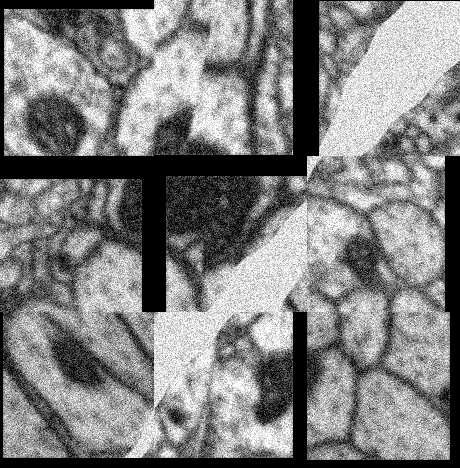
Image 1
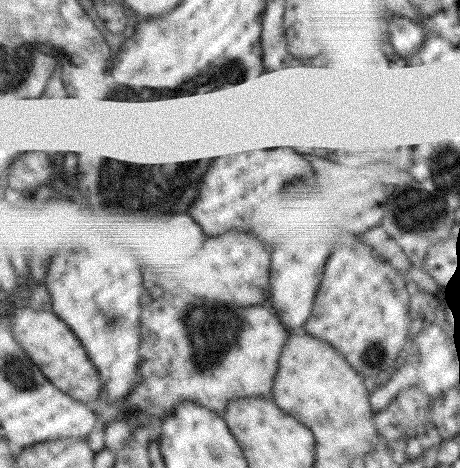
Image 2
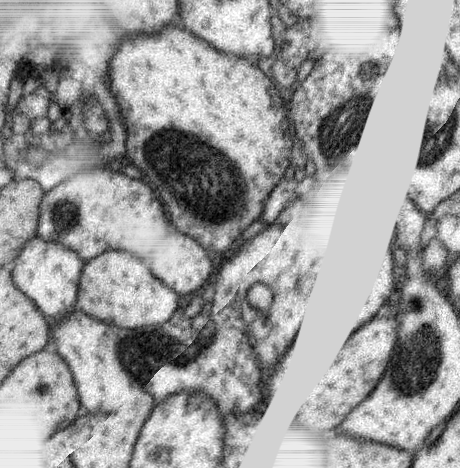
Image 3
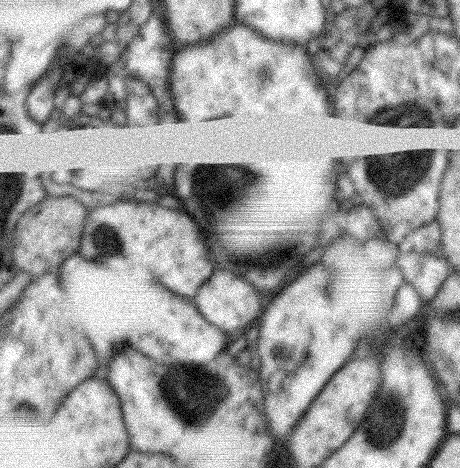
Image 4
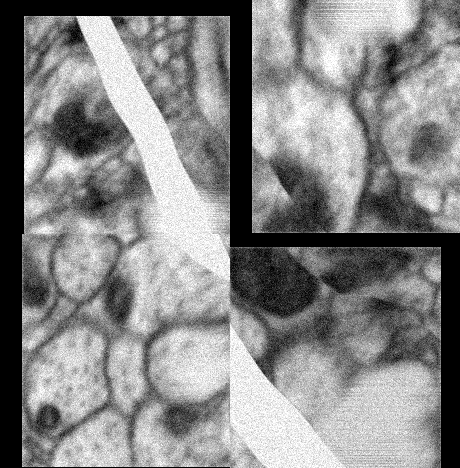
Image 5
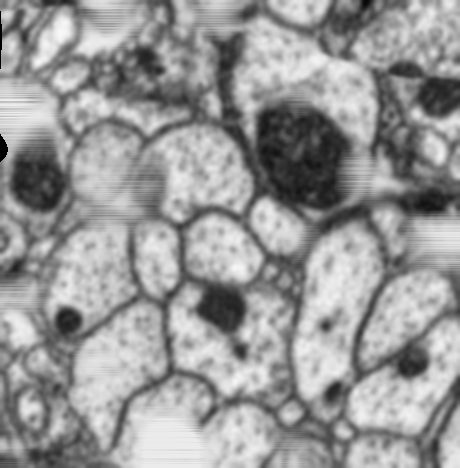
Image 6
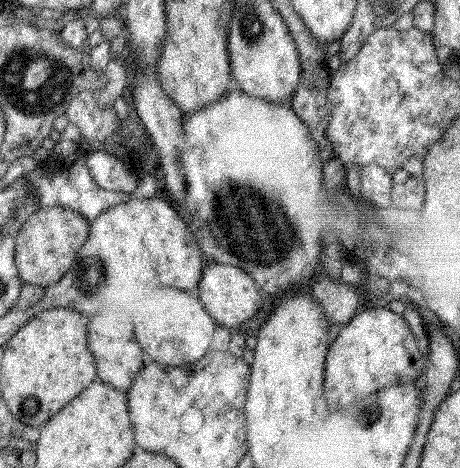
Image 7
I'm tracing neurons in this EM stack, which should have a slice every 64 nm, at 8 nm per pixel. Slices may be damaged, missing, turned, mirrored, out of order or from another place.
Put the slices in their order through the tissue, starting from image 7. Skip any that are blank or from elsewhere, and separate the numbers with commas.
7, 5, 6, 1, 2, 4, 3

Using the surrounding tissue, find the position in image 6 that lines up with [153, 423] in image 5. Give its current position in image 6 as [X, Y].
[190, 312]

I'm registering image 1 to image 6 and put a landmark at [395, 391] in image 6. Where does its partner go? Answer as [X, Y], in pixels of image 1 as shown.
[120, 413]

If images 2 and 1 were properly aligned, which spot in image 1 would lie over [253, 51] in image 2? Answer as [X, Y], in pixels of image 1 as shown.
[242, 139]

